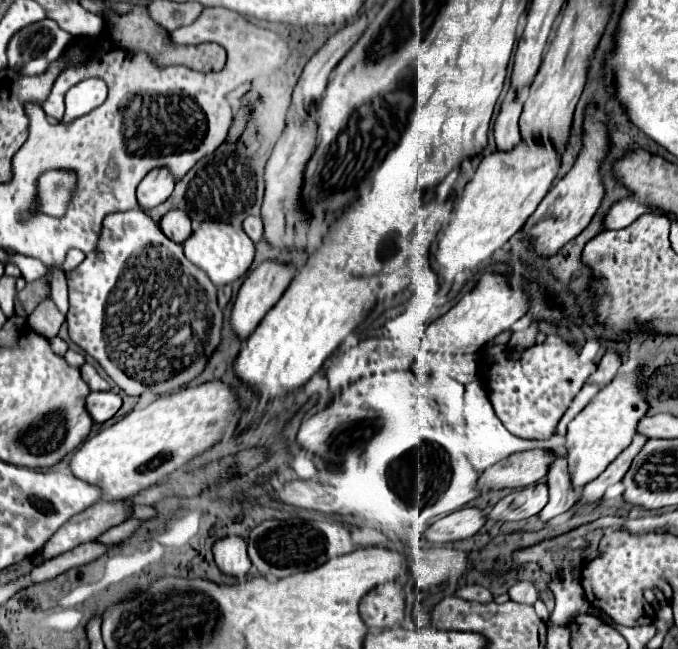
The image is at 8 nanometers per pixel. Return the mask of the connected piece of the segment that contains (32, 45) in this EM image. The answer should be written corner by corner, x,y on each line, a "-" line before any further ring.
42,20
20,30
8,44
8,66
22,74
40,74
56,60
72,34
62,30
54,20

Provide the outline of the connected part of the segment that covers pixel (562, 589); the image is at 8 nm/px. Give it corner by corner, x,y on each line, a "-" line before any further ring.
552,580
548,586
554,592
556,608
550,614
550,618
546,620
546,624
550,622
552,626
566,626
578,614
588,612
590,604
584,598
584,588
580,586
580,582
572,582
572,580
558,582
558,580

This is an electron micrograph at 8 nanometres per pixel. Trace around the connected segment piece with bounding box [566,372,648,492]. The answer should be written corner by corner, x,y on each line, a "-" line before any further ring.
628,372
616,376
608,386
604,386
592,402
570,422
570,430
566,434
566,458
568,458
568,474
572,478
572,488
578,492
588,482
598,478
616,456
630,446
638,420
646,414
648,404
640,396
640,388
636,384
636,374

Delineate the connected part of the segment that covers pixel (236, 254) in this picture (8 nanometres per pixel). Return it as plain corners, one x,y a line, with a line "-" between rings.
202,222
200,228
184,242
184,254
194,264
200,266
214,282
214,286
226,286
245,277
254,260
254,242
246,236
242,228
218,222

